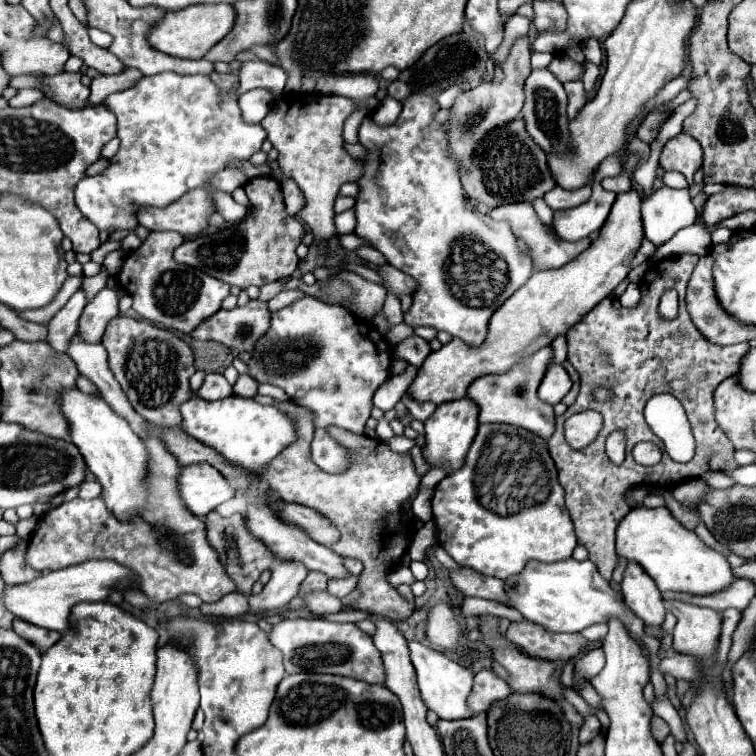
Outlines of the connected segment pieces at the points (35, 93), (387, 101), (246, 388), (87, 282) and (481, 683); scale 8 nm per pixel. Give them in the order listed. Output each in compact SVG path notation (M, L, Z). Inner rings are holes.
M23 88L23 90L17 90L17 94L9 100L9 106L13 108L19 108L19 106L29 106L29 104L35 104L35 100L41 100L41 90L37 88Z
M387 96L382 100L381 105L373 114L372 120L381 126L393 124L399 117L401 110L401 103Z
M241 374L233 386L233 392L237 396L247 396L247 398L253 398L257 394L257 388L259 384L249 376L249 374Z
M101 267L101 272L95 276L83 276L83 282L81 282L81 290L85 292L87 301L90 302L97 293L106 287L106 282L110 278L110 275L104 268Z
M481 670L475 674L473 690L467 696L467 706L473 712L485 712L489 710L489 704L503 700L511 694L511 688L505 680L495 676L491 670Z

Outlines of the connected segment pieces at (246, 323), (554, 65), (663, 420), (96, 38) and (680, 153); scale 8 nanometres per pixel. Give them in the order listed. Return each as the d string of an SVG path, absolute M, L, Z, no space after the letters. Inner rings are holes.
M249 300L249 304L241 308L215 312L215 316L203 320L191 336L195 340L215 340L239 352L251 352L263 332L267 332L269 316L267 302Z
M561 54L561 56L555 56L549 64L549 72L559 80L559 82L569 82L569 80L579 80L583 76L581 72L581 64L571 60L569 56Z
M657 394L653 396L645 406L645 420L652 432L655 432L663 444L665 444L665 452L671 456L671 460L675 462L689 462L695 454L695 440L687 416L683 406L679 404L677 398L669 396L669 394Z
M89 28L89 36L91 36L93 44L101 48L107 49L113 42L113 36L111 36L111 34L107 34L107 32L101 32L101 30L97 30L97 28Z
M685 132L671 138L663 146L663 152L661 152L661 158L659 158L659 164L665 170L681 172L689 180L689 184L693 184L693 174L695 174L697 168L701 168L701 162L703 162L701 144Z

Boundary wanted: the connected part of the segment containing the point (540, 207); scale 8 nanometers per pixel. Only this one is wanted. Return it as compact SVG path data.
M535 200L533 202L533 208L535 208L535 212L537 212L537 216L541 218L541 222L545 224L551 224L551 220L553 220L553 210L545 204L545 200Z

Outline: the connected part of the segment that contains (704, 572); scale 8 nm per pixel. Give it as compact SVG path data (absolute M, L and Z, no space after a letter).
M637 506L617 526L617 556L637 562L659 586L661 592L713 594L735 580L727 558L709 548L695 532L683 528L667 508Z

